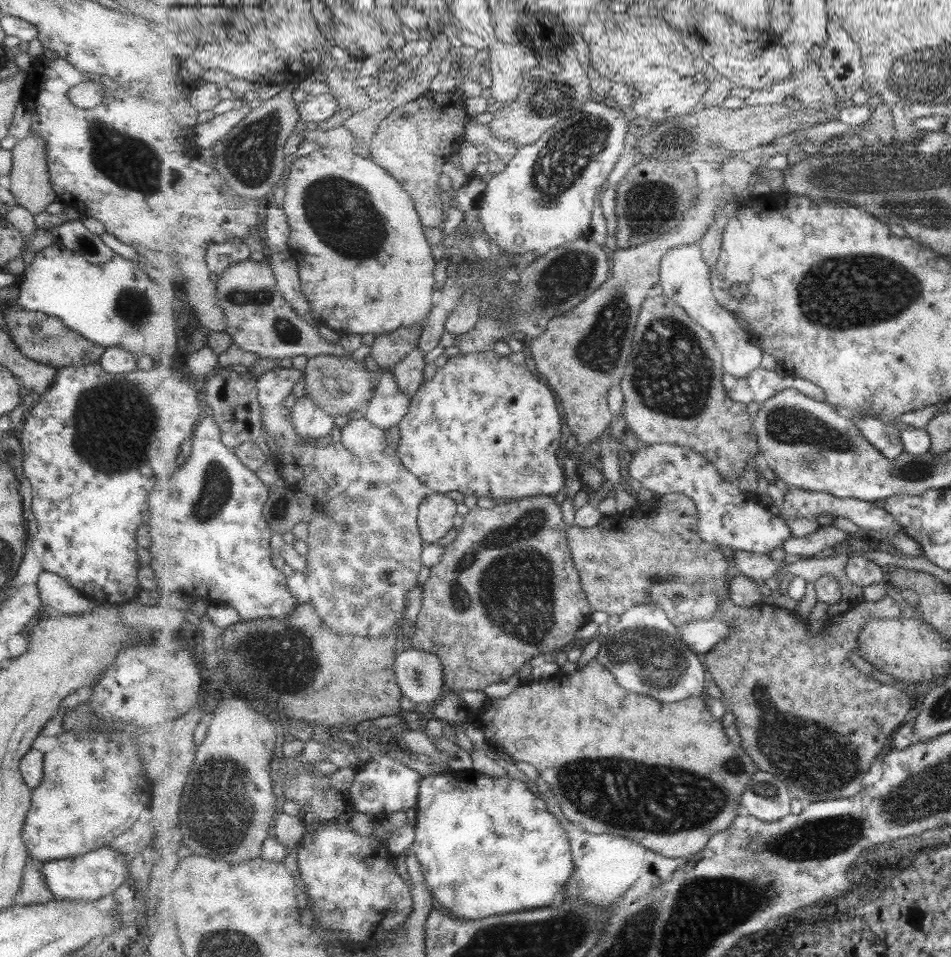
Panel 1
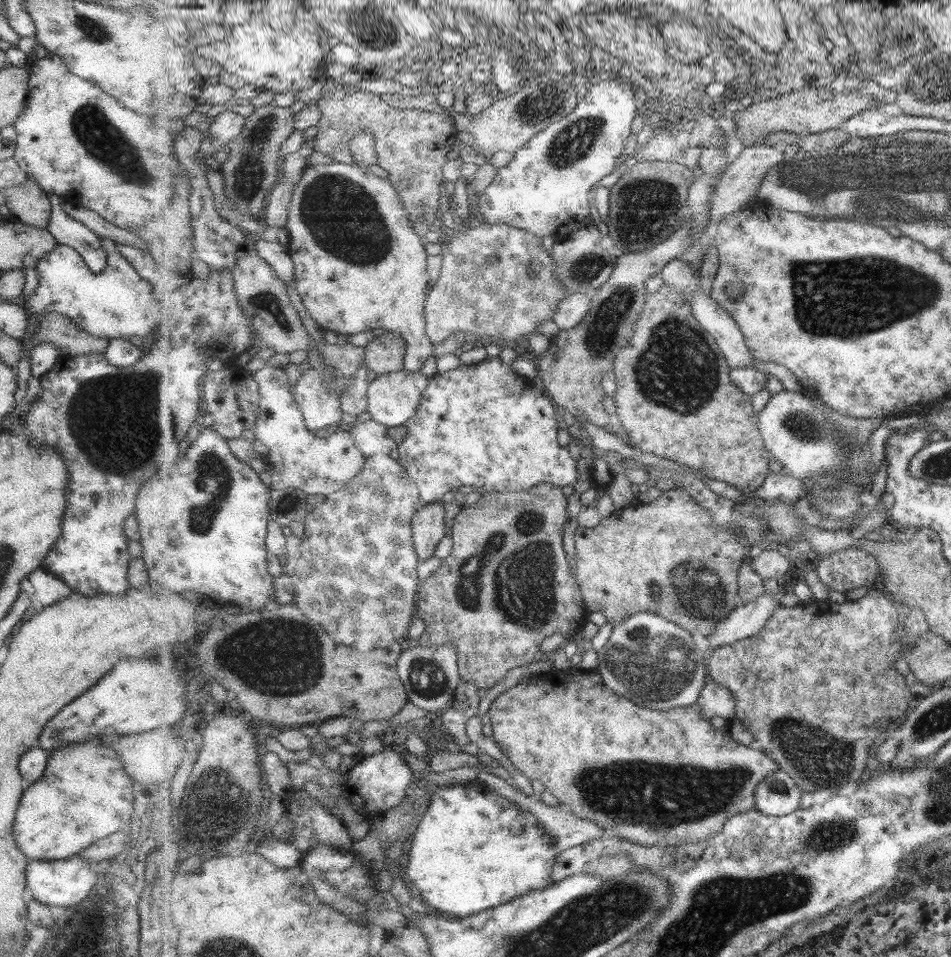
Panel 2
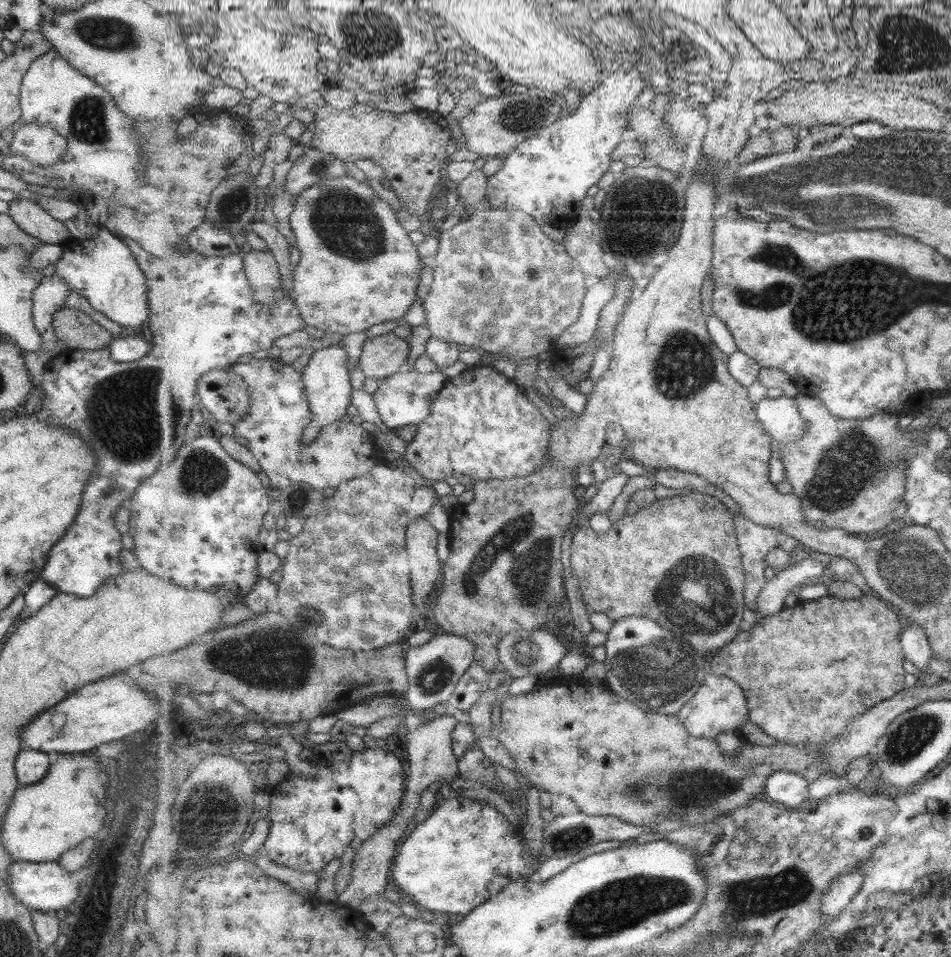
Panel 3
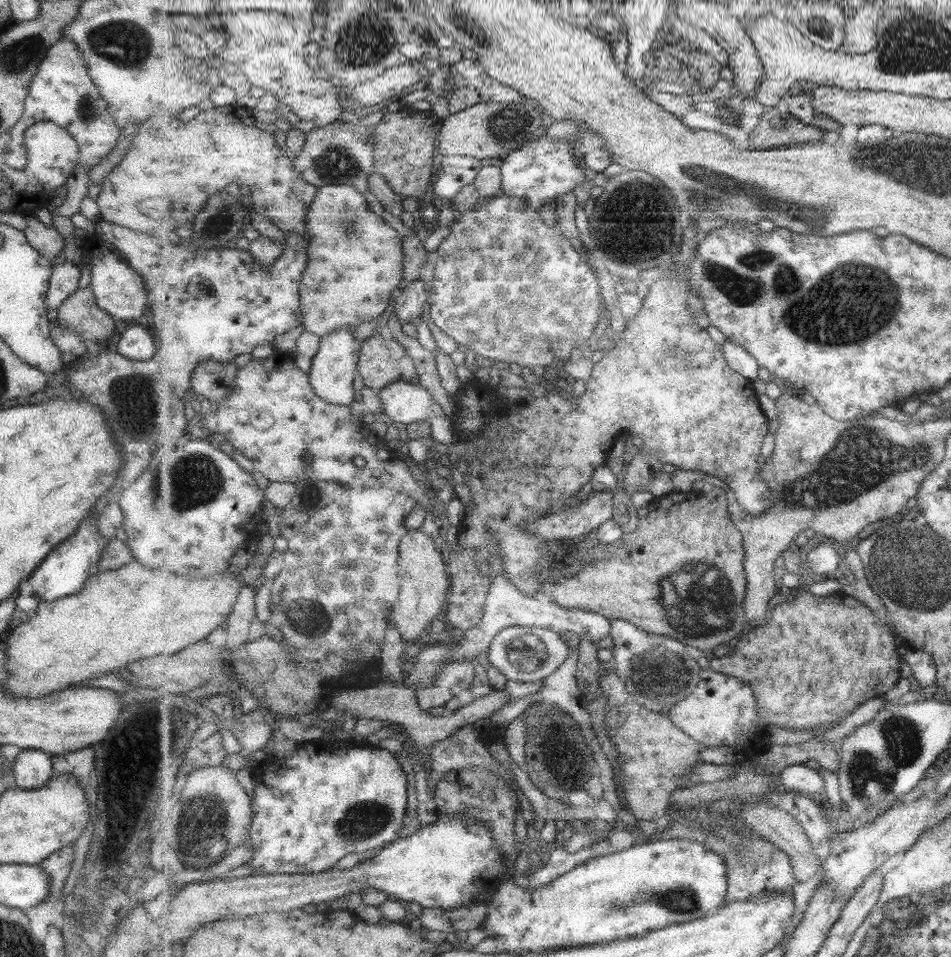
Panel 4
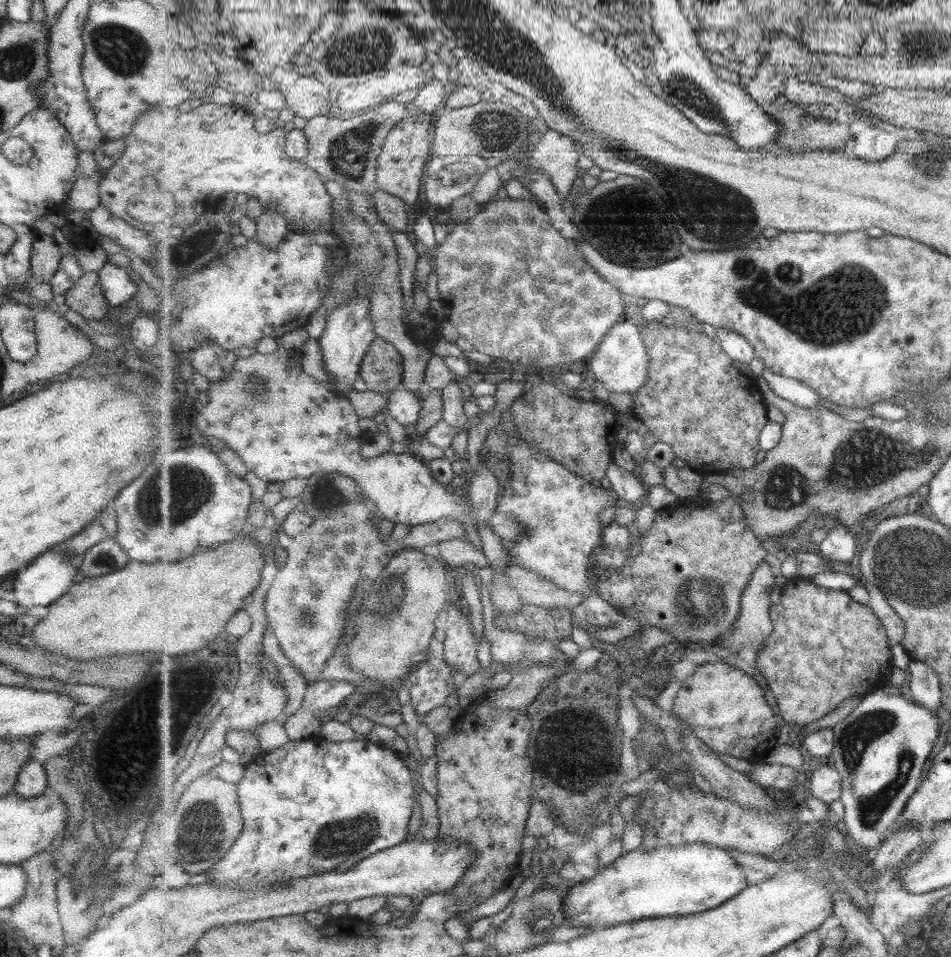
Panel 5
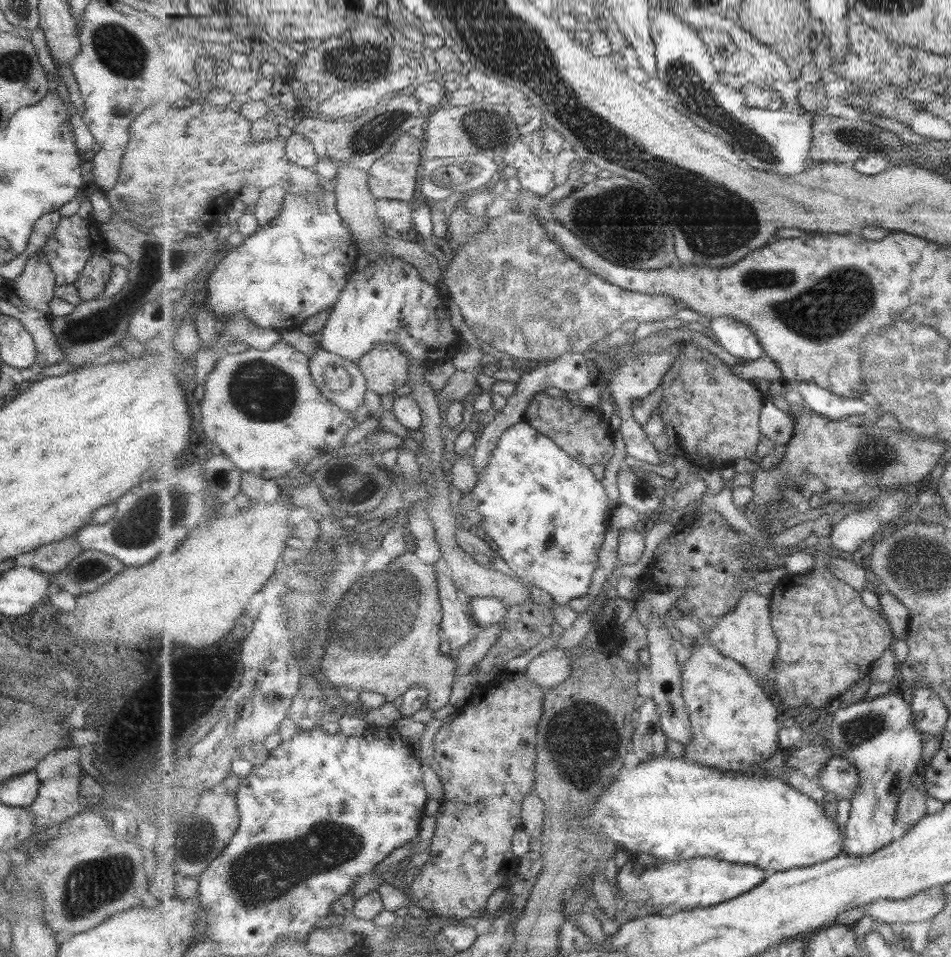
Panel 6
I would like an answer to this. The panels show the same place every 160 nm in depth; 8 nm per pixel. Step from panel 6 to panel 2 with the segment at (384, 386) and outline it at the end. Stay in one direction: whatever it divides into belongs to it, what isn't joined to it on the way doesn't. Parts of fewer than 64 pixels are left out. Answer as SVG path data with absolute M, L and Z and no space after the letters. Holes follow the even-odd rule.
M394 333L374 338L365 347L366 363L377 376L404 370L408 342L403 335Z

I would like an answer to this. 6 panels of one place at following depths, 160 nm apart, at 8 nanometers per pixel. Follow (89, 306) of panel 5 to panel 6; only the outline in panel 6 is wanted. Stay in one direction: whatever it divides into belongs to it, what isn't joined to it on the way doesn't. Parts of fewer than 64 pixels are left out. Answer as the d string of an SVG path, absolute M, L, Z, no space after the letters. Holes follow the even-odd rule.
M99 254L91 255L91 258L81 269L77 280L73 283L78 292L78 297L82 301L101 296L109 278L110 266L107 257Z

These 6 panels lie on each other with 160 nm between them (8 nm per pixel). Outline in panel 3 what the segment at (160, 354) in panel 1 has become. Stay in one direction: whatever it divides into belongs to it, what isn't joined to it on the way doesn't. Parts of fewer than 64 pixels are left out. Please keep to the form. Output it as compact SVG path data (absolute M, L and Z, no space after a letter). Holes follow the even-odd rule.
M103 228L90 240L70 238L61 245L61 254L54 265L54 274L66 286L67 294L81 294L95 312L111 322L143 332L149 314L146 278L121 239Z

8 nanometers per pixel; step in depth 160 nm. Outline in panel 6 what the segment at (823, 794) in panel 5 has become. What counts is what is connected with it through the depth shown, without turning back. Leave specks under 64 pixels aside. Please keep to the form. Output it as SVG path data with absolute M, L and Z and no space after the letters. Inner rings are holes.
M838 755L831 758L817 774L825 792L834 792L840 798L850 799L860 785L858 768Z

